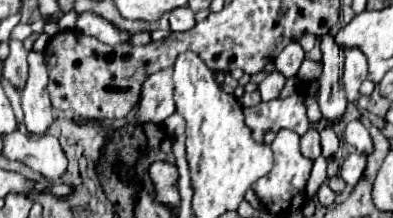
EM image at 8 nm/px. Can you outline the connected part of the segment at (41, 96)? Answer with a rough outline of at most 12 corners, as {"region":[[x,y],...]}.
{"region":[[30,62],[24,124],[44,134],[54,120],[44,62]]}

